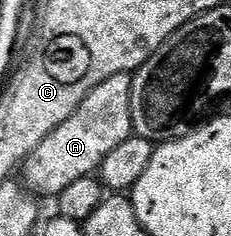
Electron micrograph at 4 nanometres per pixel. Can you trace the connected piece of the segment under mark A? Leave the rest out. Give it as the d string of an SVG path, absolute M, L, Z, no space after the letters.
M126 72L105 78L105 82L101 82L101 86L94 88L85 102L77 106L75 113L61 122L61 126L57 126L57 130L53 130L53 134L49 134L41 146L37 146L32 156L26 157L21 168L22 179L36 197L58 198L65 189L73 186L73 182L94 177L105 158L109 158L109 154L113 154L121 142L133 135L131 81L132 77Z

